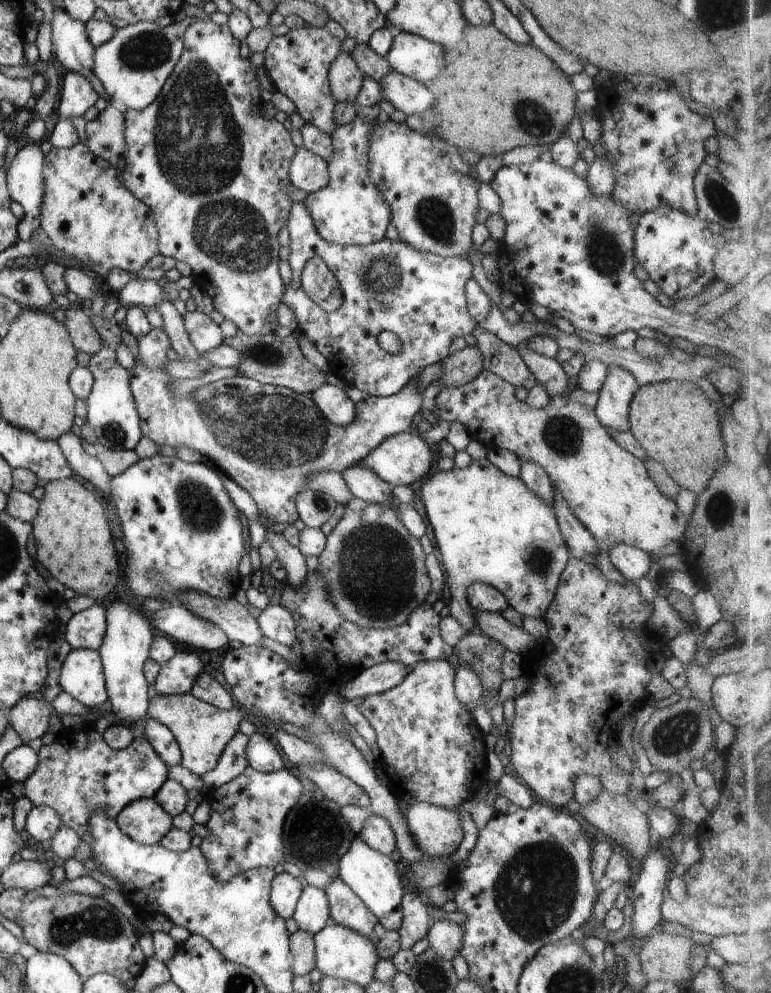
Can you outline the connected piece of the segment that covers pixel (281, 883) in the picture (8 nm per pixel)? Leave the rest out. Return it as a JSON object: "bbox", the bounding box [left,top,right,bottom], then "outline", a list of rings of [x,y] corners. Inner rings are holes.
{"bbox":[270,871,303,920],"outline":[[[285,871],[272,878],[270,882],[270,906],[280,918],[288,920],[293,916],[303,886],[298,878]]]}

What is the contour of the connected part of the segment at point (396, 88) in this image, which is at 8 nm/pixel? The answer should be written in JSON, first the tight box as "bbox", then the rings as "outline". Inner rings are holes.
{"bbox":[381,71,435,117],"outline":[[[396,71],[390,72],[390,76],[382,80],[381,90],[383,99],[406,117],[430,112],[435,103],[435,94],[424,83]]]}

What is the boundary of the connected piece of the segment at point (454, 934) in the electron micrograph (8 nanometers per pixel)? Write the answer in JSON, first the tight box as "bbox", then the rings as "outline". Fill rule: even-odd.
{"bbox":[428,920,462,960],"outline":[[[438,920],[429,928],[428,948],[444,960],[454,960],[462,949],[462,926],[450,920]]]}

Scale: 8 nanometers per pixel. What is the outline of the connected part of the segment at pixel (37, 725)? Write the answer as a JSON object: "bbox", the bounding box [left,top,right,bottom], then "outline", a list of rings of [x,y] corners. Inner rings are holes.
{"bbox":[9,697,54,745],"outline":[[[23,697],[9,712],[9,724],[14,727],[14,730],[18,733],[22,742],[26,745],[29,742],[41,738],[44,732],[48,730],[48,722],[50,714],[54,712],[54,708],[50,702],[43,700],[37,700],[34,698]]]}

